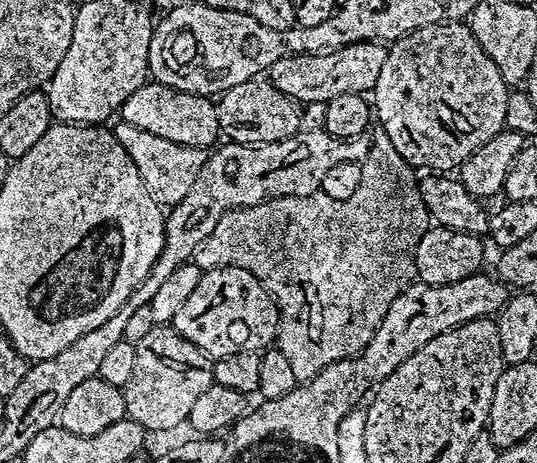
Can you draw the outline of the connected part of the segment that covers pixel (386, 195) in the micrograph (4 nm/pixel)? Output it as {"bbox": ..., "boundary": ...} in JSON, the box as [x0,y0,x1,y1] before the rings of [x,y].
{"bbox":[185,144,429,384],"boundary":[[[383,144],[371,155],[368,162],[359,166],[357,188],[353,191],[353,196],[349,196],[349,200],[334,202],[329,200],[329,196],[316,192],[313,194],[272,194],[242,204],[228,204],[214,215],[194,245],[185,252],[185,264],[197,275],[209,272],[218,266],[243,268],[256,274],[271,291],[274,291],[278,295],[278,300],[282,303],[282,309],[287,317],[281,333],[282,353],[286,354],[289,364],[293,364],[293,372],[297,372],[299,383],[308,384],[322,374],[329,364],[360,356],[361,352],[365,351],[365,348],[372,342],[372,337],[376,335],[378,325],[385,320],[385,312],[389,312],[393,300],[413,281],[413,244],[417,244],[417,236],[421,236],[421,232],[428,224],[429,214],[425,209],[424,199],[420,195],[416,167],[407,162],[405,156],[401,156],[401,152],[397,152],[397,148]]]}

